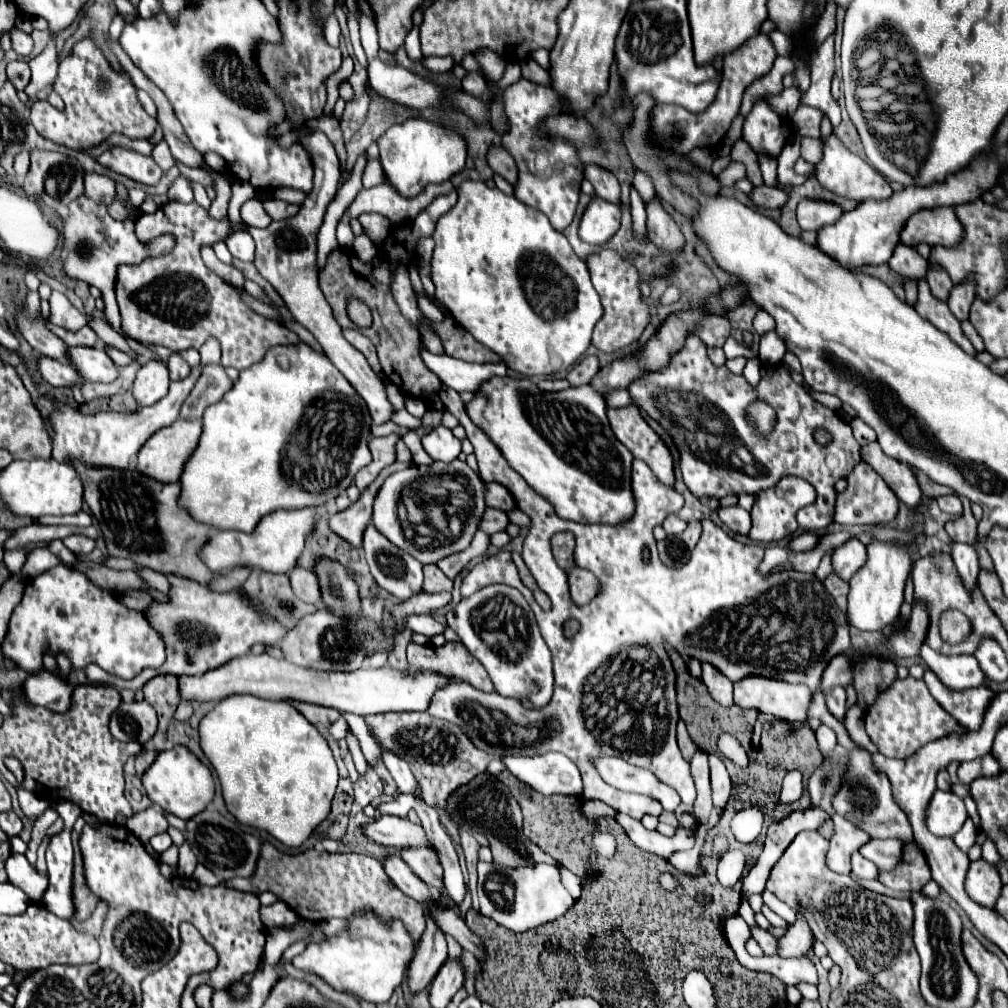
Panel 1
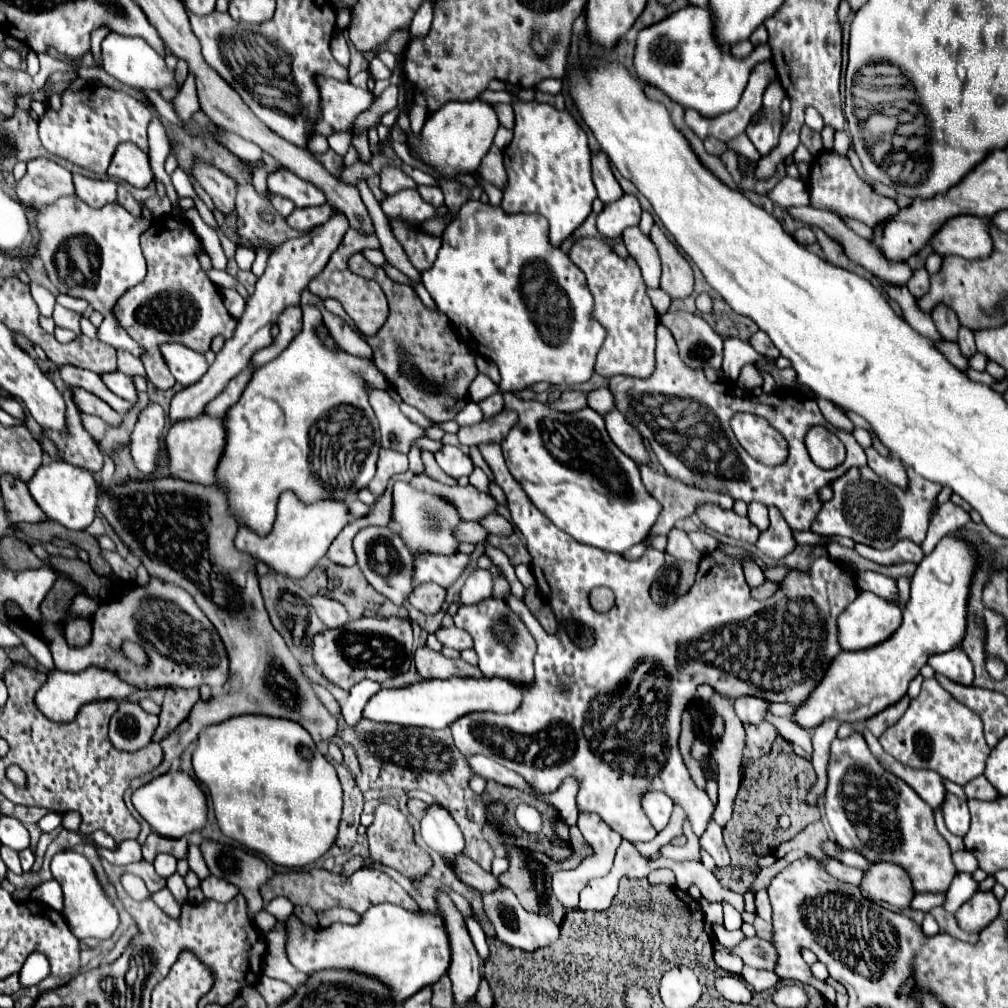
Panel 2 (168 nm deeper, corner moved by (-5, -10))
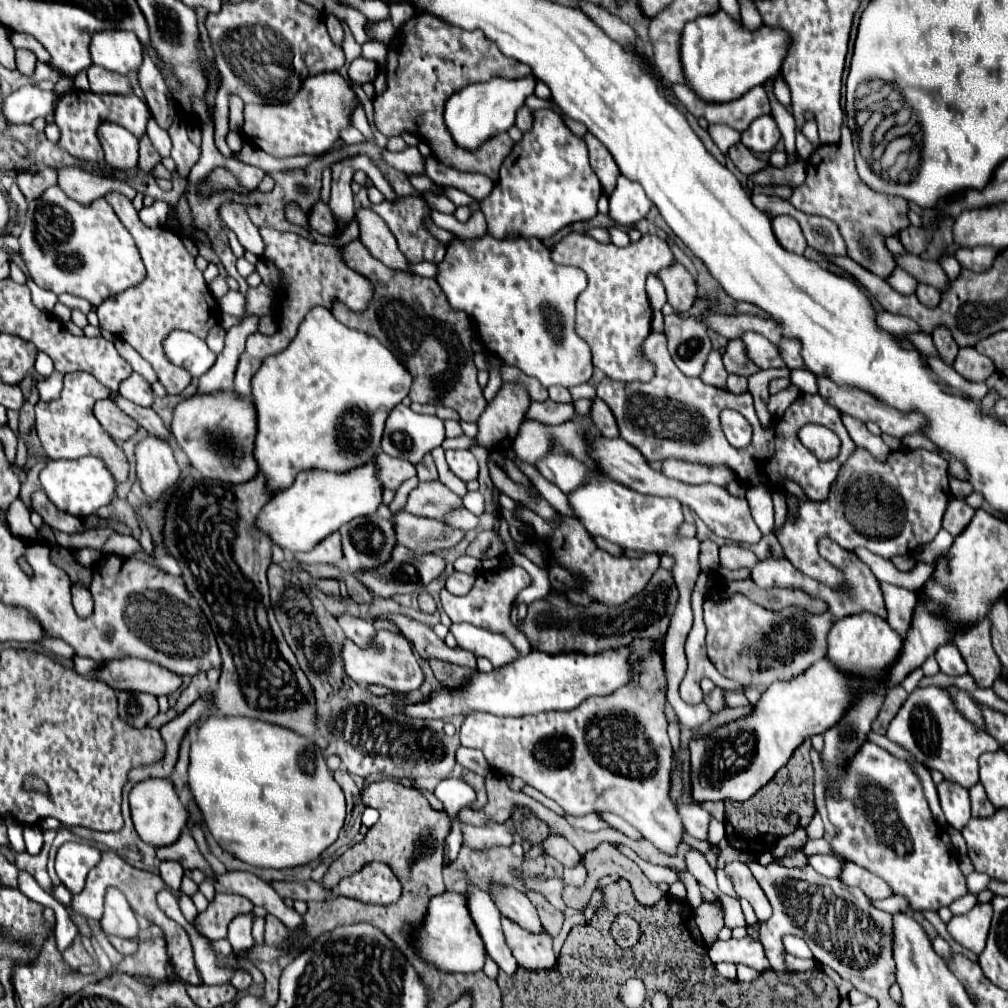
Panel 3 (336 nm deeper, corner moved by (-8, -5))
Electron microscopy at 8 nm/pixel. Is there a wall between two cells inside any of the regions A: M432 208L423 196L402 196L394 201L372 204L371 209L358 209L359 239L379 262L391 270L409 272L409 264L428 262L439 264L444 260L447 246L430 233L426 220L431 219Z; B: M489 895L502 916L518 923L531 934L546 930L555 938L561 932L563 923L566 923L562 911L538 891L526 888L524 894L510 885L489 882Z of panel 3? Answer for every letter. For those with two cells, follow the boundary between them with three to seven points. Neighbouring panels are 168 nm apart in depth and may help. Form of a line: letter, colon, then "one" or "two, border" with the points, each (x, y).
A: two, border (371, 207), (385, 223), (395, 238), (399, 250), (409, 263)
B: two, border (525, 894), (535, 909), (543, 929)

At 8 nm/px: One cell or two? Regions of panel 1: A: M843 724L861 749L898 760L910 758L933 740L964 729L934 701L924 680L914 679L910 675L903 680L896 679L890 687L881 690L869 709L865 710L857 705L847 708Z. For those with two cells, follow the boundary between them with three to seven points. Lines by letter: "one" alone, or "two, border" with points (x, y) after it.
A: two, border (866, 710), (864, 712), (864, 729), (877, 752)

